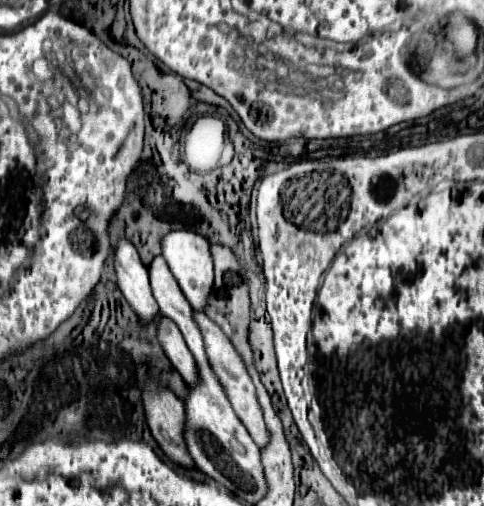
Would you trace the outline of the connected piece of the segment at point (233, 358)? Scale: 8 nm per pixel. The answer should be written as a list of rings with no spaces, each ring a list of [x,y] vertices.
[[[194,311],[194,321],[198,323],[200,331],[202,331],[202,339],[204,339],[204,349],[206,349],[206,355],[208,355],[208,363],[214,371],[214,375],[218,377],[224,393],[228,395],[230,403],[232,403],[232,409],[236,411],[238,419],[246,425],[248,433],[252,435],[254,443],[258,447],[264,447],[268,443],[268,429],[264,425],[264,419],[262,419],[262,411],[260,411],[260,405],[256,401],[256,393],[254,393],[254,385],[252,385],[252,379],[250,375],[246,373],[246,367],[240,359],[240,355],[236,353],[234,345],[228,341],[228,337],[222,333],[220,327],[214,325],[214,321],[210,321],[202,311]]]

